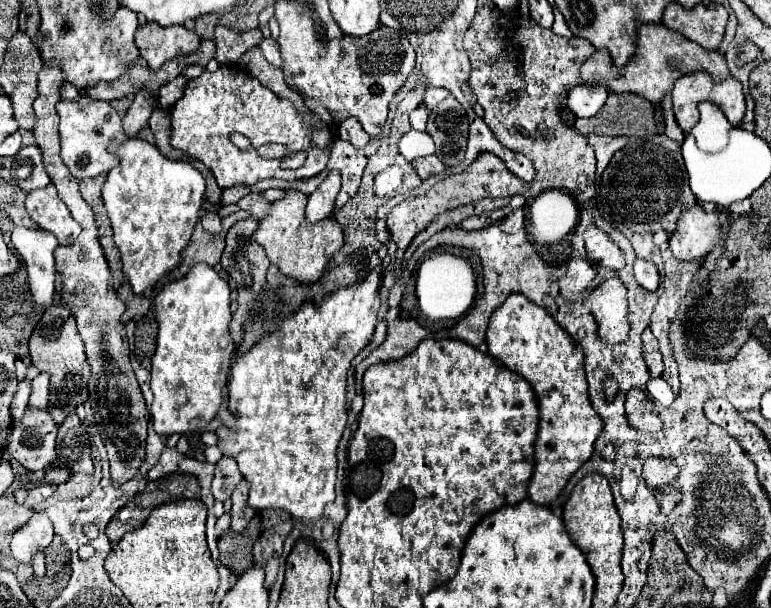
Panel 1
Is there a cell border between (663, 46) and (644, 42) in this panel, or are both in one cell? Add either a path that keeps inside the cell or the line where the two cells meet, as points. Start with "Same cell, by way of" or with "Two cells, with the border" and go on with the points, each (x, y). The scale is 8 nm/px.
Same cell, by way of (654, 46)

